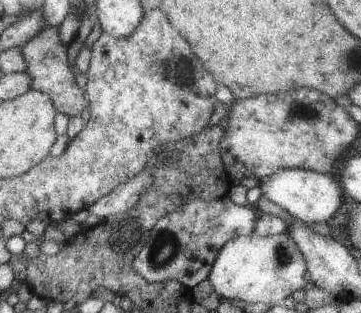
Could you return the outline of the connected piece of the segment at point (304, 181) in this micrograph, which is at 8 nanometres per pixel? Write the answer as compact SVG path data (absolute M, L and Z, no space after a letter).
M281 169L275 175L263 179L259 185L261 194L287 211L293 219L308 224L329 221L337 213L345 194L337 174L324 174L315 170Z

